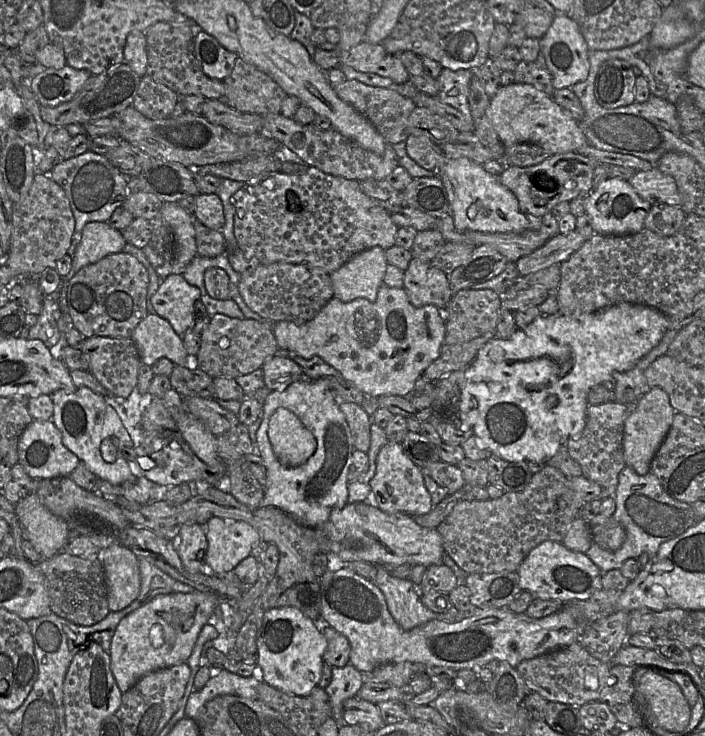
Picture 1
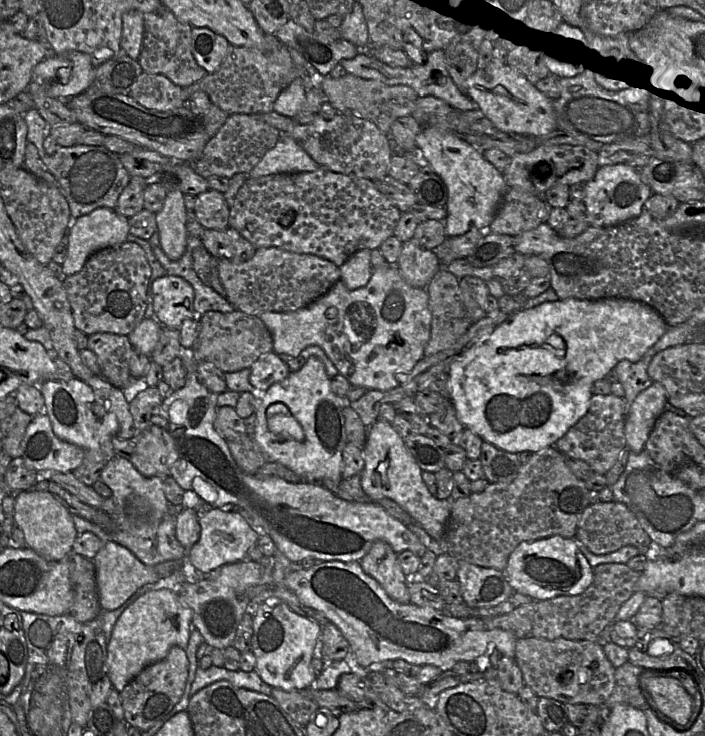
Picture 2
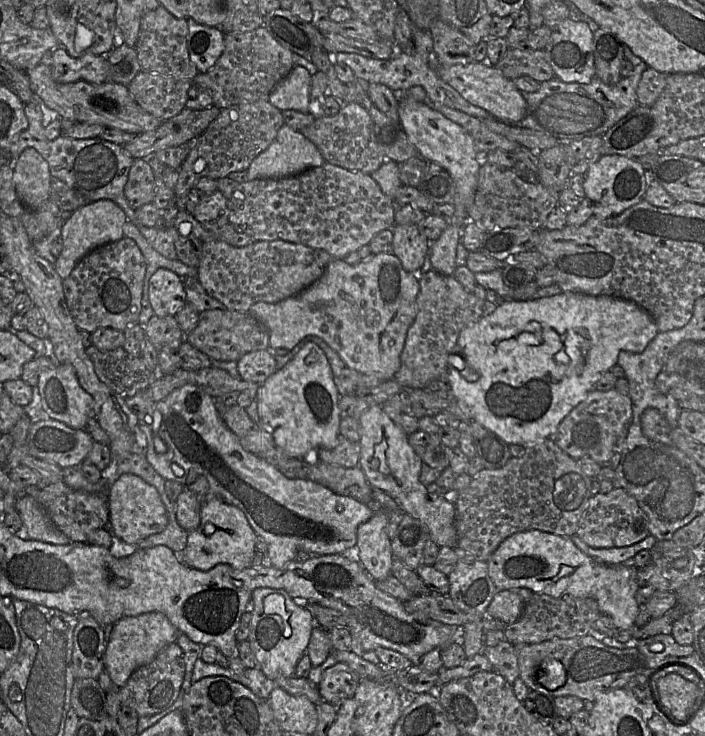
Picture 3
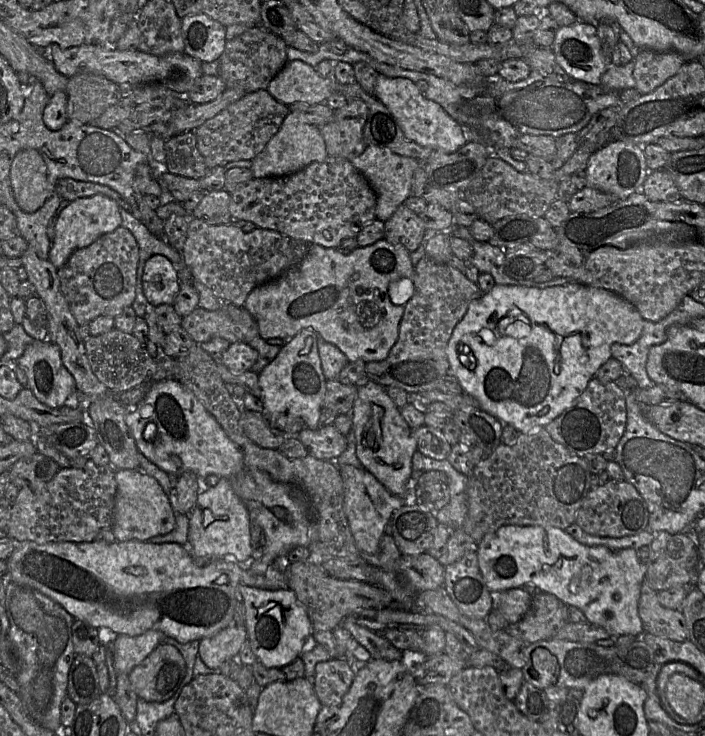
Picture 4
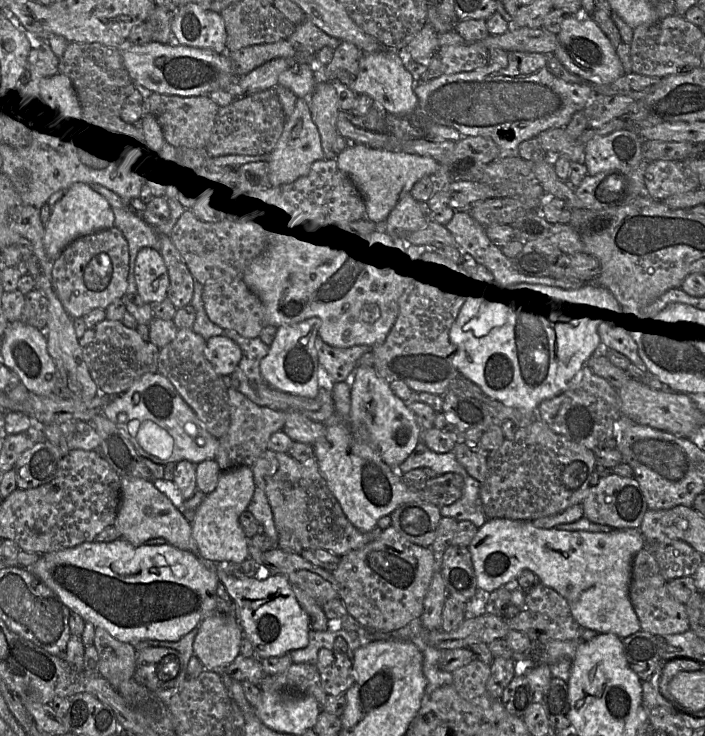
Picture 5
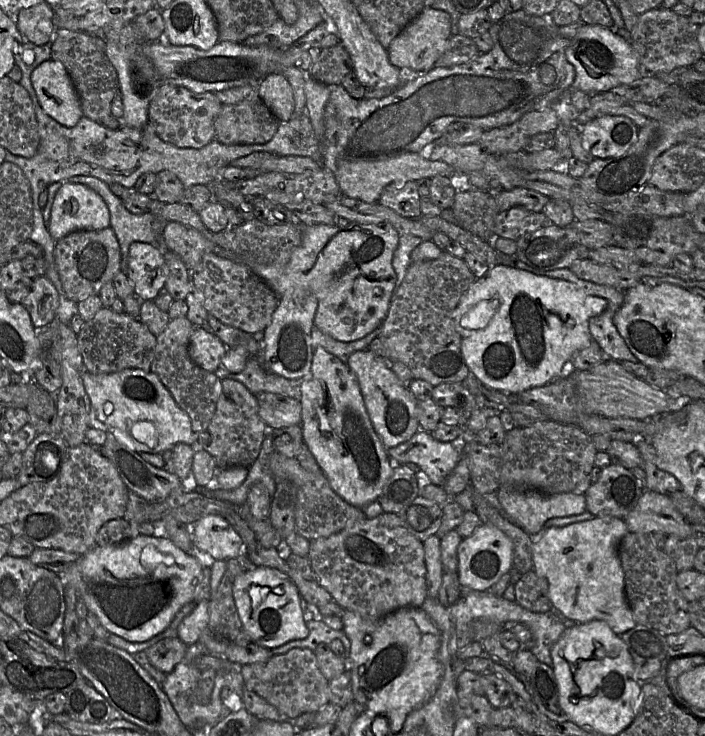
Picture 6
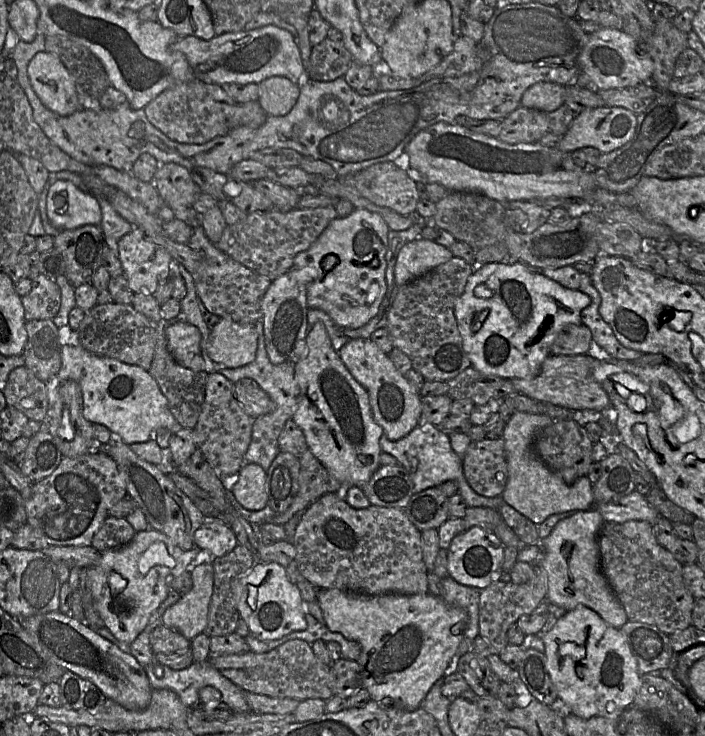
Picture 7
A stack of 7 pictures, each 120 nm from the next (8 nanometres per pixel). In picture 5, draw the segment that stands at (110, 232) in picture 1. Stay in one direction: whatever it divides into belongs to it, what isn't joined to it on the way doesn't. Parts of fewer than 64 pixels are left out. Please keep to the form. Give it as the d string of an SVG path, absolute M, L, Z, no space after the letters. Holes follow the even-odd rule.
M75 183L64 192L63 197L54 206L45 228L45 250L50 258L55 259L74 239L115 227L114 224L115 216L108 200L89 184Z

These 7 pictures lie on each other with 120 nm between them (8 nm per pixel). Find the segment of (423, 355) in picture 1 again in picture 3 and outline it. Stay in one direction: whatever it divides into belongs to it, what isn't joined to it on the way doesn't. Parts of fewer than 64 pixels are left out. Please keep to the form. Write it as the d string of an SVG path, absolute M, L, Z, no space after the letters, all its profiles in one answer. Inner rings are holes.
M393 253L372 254L354 265L343 259L333 258L322 276L300 293L277 303L256 302L247 313L267 328L269 346L273 350L292 350L310 337L316 336L325 341L348 368L387 381L393 379L400 368L407 332L417 315L419 290L419 275L406 271Z

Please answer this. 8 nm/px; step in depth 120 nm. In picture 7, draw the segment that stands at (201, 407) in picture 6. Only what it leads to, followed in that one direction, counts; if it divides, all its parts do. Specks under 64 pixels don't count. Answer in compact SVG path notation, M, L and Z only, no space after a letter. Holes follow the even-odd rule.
M162 320L157 324L157 342L150 373L155 378L177 423L187 429L194 429L197 425L201 407L205 398L205 388L208 373L193 371L178 364L167 349L165 328L167 322Z

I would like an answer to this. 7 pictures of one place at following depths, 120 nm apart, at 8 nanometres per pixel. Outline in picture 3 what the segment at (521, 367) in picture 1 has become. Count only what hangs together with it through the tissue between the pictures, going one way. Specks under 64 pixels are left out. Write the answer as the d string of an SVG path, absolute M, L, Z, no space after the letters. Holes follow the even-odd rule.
M561 292L534 300L503 300L496 309L466 326L459 334L445 374L453 396L468 417L507 444L533 446L548 439L561 421L581 403L601 376L617 364L621 350L641 353L659 330L638 304L610 295Z

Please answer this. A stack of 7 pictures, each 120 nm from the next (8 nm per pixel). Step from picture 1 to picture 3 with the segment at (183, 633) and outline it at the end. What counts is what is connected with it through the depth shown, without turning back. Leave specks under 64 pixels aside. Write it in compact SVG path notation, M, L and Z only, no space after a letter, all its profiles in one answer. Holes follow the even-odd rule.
M162 613L127 616L116 622L105 652L105 669L115 687L122 688L132 673L150 663L166 646L176 642L179 631Z

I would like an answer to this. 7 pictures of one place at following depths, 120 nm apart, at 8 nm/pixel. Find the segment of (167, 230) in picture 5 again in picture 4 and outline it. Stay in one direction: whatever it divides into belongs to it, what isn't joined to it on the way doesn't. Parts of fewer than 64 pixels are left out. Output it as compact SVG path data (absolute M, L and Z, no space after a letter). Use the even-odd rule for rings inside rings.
M120 207L122 226L128 229L136 239L139 247L138 277L143 276L146 261L155 254L167 257L174 266L182 267L183 256L170 246L163 238L154 235L142 222L136 219L131 212Z

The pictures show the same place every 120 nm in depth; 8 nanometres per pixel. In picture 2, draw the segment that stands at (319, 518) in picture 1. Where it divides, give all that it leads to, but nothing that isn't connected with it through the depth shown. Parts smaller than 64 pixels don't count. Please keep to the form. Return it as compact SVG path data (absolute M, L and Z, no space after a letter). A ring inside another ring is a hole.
M311 356L304 366L291 372L282 381L272 384L258 396L253 439L267 454L270 461L278 462L302 478L322 485L338 484L342 480L342 452L348 442L344 427L343 405L332 390L324 364ZM272 404L284 404L301 424L304 439L301 441L273 434L267 426L267 409Z

